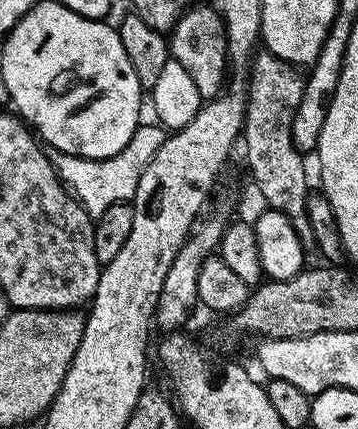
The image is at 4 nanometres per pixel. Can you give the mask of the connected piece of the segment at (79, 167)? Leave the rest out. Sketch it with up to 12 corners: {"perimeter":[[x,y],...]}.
{"perimeter":[[142,123],[124,151],[84,159],[50,149],[63,185],[96,219],[133,202],[167,136]]}

